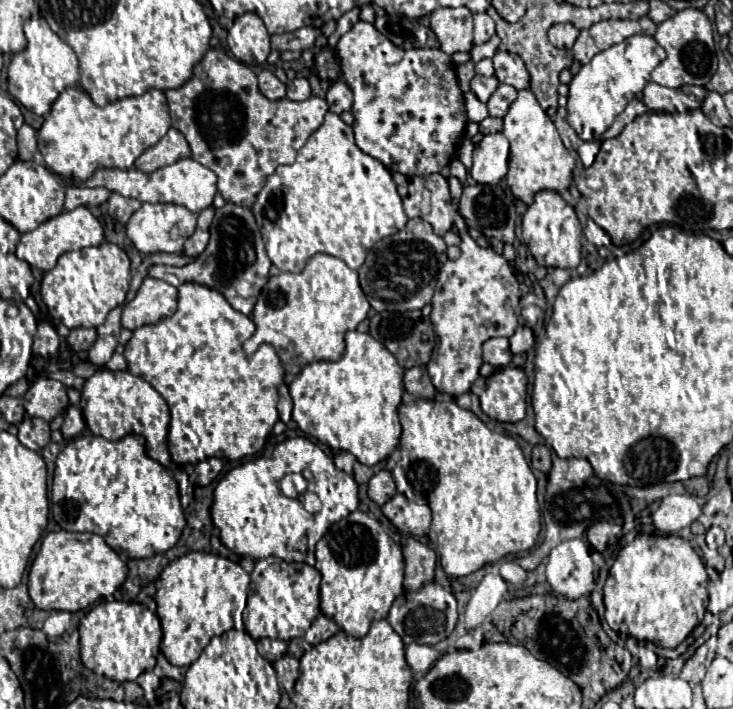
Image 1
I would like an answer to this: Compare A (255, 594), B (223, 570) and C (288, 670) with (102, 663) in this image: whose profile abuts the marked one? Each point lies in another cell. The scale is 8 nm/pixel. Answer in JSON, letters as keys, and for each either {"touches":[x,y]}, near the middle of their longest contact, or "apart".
{"A":"apart","B":{"touches":[161,629]},"C":"apart"}

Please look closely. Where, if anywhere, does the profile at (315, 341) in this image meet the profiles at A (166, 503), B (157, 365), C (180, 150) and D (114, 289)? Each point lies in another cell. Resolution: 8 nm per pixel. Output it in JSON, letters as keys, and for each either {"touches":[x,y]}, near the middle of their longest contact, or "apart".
{"A":"apart","B":{"touches":[262,344]},"C":"apart","D":"apart"}

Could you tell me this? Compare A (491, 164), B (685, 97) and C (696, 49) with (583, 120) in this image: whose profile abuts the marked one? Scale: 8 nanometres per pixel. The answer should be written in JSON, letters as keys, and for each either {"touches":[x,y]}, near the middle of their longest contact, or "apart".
{"A":"apart","B":{"touches":[644,87]},"C":{"touches":[660,61]}}

